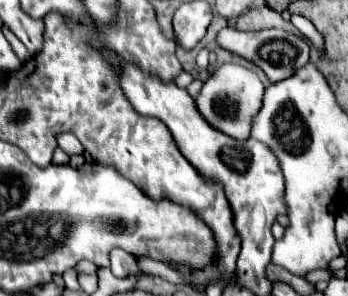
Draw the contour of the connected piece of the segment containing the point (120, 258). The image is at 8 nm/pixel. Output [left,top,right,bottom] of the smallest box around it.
[111,248,145,278]

